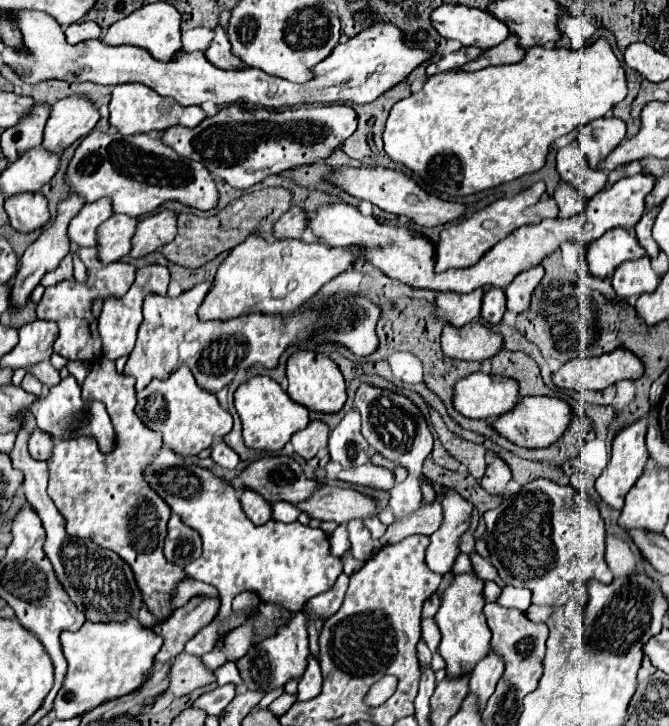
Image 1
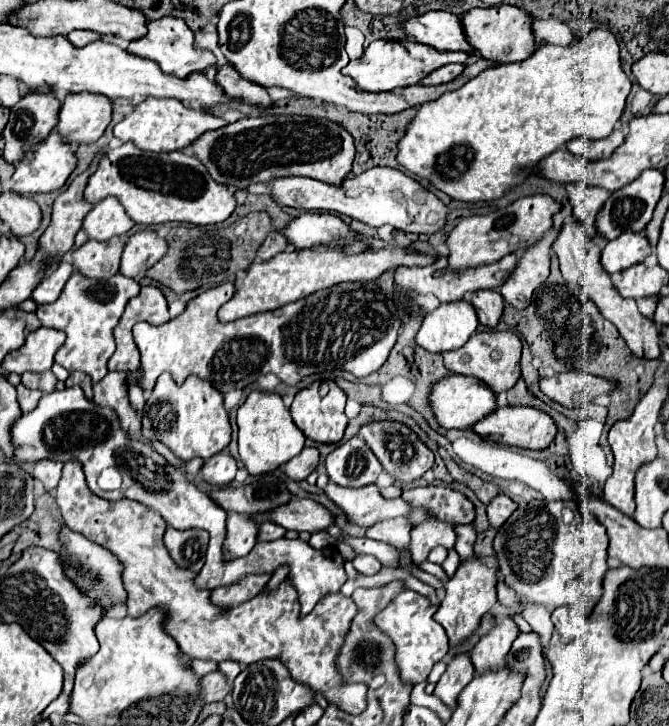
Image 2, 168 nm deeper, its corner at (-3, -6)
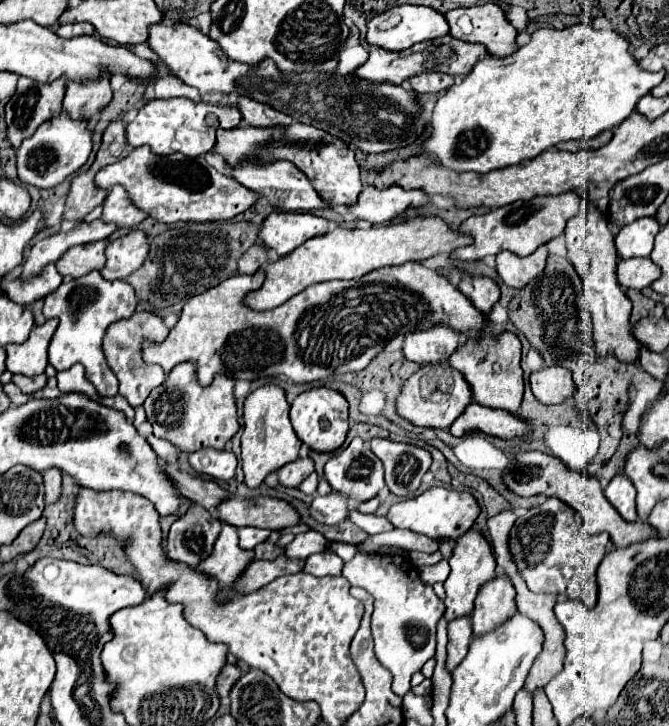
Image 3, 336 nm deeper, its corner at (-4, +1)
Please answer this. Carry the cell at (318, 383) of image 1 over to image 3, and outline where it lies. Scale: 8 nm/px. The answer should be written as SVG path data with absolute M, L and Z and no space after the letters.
M328 387L310 389L296 397L290 409L290 421L292 429L298 435L302 443L306 443L312 451L318 453L332 453L338 447L342 447L346 433L348 433L348 401L338 391L332 391Z

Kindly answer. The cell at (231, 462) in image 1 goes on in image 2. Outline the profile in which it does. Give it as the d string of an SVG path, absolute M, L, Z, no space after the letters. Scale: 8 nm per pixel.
M221 450L215 456L211 456L209 460L205 460L201 474L209 484L227 486L233 482L235 474L237 474L237 464L227 450Z

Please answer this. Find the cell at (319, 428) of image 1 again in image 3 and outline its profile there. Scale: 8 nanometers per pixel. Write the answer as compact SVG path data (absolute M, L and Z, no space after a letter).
M298 459L294 463L288 463L284 469L278 469L278 483L284 487L298 487L310 473L314 471L312 459Z

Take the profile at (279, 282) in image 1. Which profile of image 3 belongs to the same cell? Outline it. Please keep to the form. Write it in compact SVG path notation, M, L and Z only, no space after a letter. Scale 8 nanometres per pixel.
M410 217L400 223L390 223L370 229L336 227L326 235L308 239L288 257L282 257L276 263L268 265L262 289L250 293L246 297L246 305L256 311L274 309L314 283L332 281L332 279L360 279L362 275L380 267L404 265L408 261L424 261L440 253L452 253L454 249L464 245L466 237L460 231L450 229L450 225L446 225L440 217Z

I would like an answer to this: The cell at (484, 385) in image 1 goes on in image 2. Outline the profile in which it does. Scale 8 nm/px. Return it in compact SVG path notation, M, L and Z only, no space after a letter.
M453 374L435 384L431 392L431 408L443 428L471 428L473 424L497 410L497 394L491 392L491 388L487 388L487 384L479 378Z

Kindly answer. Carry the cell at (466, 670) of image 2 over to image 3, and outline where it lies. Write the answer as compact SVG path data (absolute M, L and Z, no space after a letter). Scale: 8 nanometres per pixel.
M458 617L454 621L448 621L448 659L446 659L448 671L460 665L460 661L464 659L464 653L468 653L470 641L472 641L470 617Z

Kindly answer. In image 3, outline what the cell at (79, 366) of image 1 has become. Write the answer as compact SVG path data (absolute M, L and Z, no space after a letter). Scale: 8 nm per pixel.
M74 365L66 371L60 371L56 373L56 381L58 381L58 389L62 393L68 393L68 391L80 391L84 393L86 397L92 397L92 399L100 399L98 393L94 393L94 387L92 383L84 377L84 367L82 365Z

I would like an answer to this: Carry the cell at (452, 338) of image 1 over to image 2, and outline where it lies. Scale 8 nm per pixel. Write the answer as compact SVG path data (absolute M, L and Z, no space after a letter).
M497 330L475 332L475 338L469 338L467 344L461 346L459 350L443 352L443 358L445 358L445 366L451 372L481 378L495 394L505 392L505 388L511 388L515 384L515 380L519 380L519 376L521 376L521 368L519 368L521 340L513 332L497 332Z

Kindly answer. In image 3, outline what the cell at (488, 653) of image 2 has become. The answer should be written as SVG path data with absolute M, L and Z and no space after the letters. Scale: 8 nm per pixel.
M498 575L484 583L476 595L472 611L474 635L496 629L496 625L502 625L508 617L512 617L512 613L516 613L514 587L506 575Z

